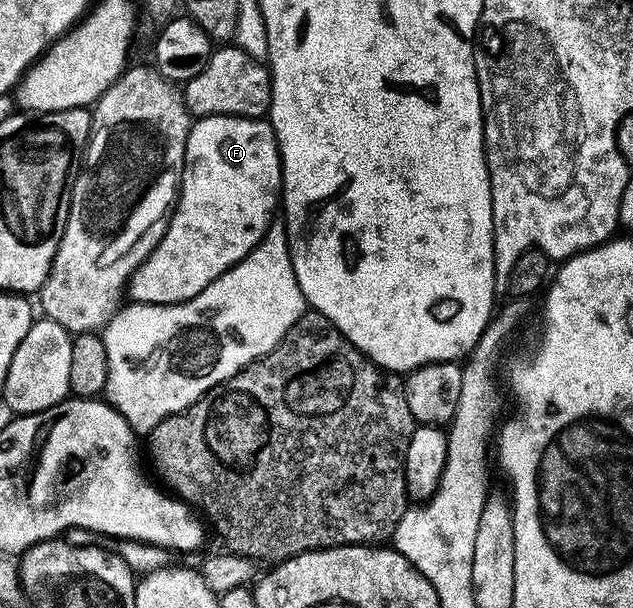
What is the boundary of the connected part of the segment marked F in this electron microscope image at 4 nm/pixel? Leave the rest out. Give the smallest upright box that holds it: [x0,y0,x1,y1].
[130,114,281,306]

